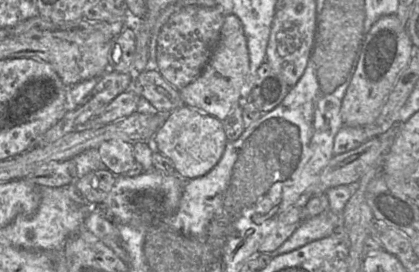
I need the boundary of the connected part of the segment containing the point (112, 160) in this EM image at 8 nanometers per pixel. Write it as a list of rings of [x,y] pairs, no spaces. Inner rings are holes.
[[[123,140],[101,143],[97,150],[107,170],[115,176],[125,175],[136,162],[133,156],[133,144]]]

